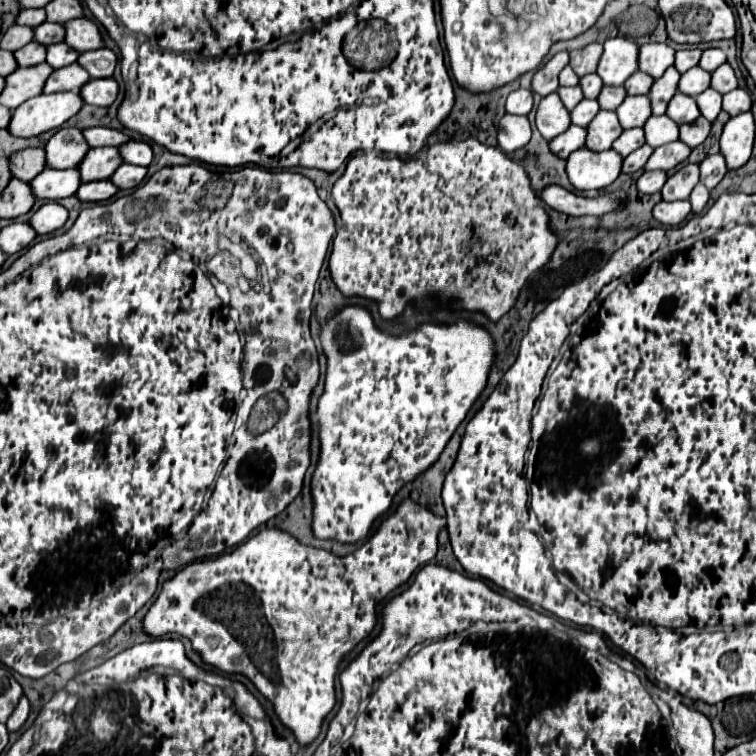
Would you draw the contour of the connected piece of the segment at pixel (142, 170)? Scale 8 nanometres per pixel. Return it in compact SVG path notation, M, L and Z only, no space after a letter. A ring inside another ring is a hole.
M124 163L124 165L120 165L120 167L112 173L110 181L112 181L118 189L132 189L132 187L140 185L140 181L144 179L144 175L146 175L146 167L138 167L138 165L128 165L128 163Z

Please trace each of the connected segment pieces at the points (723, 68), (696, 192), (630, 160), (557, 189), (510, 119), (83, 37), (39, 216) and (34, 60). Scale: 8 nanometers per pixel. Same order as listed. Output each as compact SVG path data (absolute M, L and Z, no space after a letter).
M724 63L716 71L712 71L710 87L716 89L718 93L728 93L728 91L732 91L732 89L738 87L736 75L734 75L734 71L732 71L732 67L728 63Z
M698 183L698 185L692 189L692 193L690 193L692 213L700 213L700 211L706 207L708 197L710 197L710 191L708 191L708 189L706 189L702 183Z
M642 145L636 151L632 151L628 157L624 157L622 173L634 173L634 171L642 169L644 161L650 157L650 153L652 153L652 147L648 147L648 145Z
M546 185L536 195L554 211L560 211L566 215L604 215L604 213L620 207L620 203L624 199L622 193L608 193L608 195L596 197L596 199L586 199L586 197L574 195L572 191L560 187L560 185Z
M506 113L500 119L500 127L498 127L498 147L504 153L512 153L524 147L530 141L530 135L532 131L530 131L530 123L526 117Z
M70 19L64 23L64 29L64 43L68 43L76 51L90 51L102 47L100 31L90 19Z
M50 201L34 211L34 215L30 217L30 225L36 233L46 235L60 229L66 223L66 219L68 219L68 211L60 203Z
M30 41L28 45L24 45L22 49L14 51L14 59L20 67L30 67L30 65L38 65L38 63L44 63L44 45L36 43L36 41Z

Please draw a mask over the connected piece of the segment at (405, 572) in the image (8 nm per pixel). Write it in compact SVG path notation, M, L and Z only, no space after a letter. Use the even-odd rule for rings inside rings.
M402 501L396 513L382 521L376 537L370 537L348 557L302 547L292 535L280 529L264 529L234 551L192 563L168 579L144 617L144 631L152 637L162 637L164 633L188 637L206 663L224 673L244 673L274 703L280 721L294 731L302 745L308 745L316 739L322 719L336 703L334 675L340 659L372 631L378 617L376 605L408 581L416 569L434 559L442 525L444 519L432 515L428 509L422 509L414 501Z

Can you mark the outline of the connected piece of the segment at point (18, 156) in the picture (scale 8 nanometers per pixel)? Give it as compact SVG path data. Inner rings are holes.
M20 149L10 157L10 173L20 181L30 181L44 169L44 149Z

